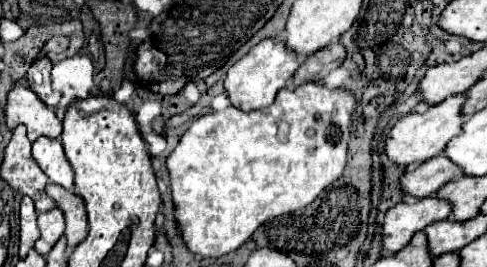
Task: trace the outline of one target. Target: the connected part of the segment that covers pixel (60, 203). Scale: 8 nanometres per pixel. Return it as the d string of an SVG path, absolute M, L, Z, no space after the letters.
M53 183L45 187L45 193L57 203L57 207L65 215L65 237L67 237L67 249L71 251L87 235L87 213L83 201L75 193Z

